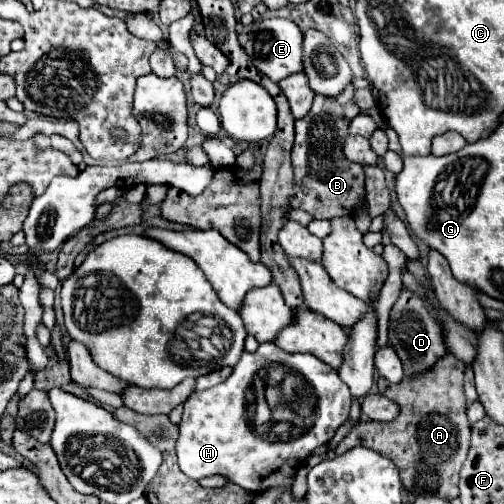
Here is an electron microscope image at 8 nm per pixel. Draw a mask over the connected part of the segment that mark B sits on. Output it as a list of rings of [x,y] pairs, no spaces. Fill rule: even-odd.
[[[348,83],[338,97],[316,93],[310,113],[302,119],[296,119],[296,143],[292,149],[296,195],[290,199],[290,205],[308,211],[314,219],[352,215],[356,201],[366,193],[362,165],[348,161],[344,155],[348,123],[360,113],[360,107],[354,101],[354,93],[354,83]],[[302,185],[308,189],[308,193],[302,191]]]

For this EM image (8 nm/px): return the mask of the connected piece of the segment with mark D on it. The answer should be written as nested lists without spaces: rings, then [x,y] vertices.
[[[402,289],[398,301],[390,311],[390,345],[396,349],[398,357],[404,363],[404,373],[424,373],[438,357],[446,353],[446,345],[442,341],[442,327],[426,309],[426,303],[420,295]]]

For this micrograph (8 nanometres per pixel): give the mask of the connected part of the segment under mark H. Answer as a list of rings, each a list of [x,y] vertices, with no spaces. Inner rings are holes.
[[[262,343],[256,353],[242,353],[242,359],[232,369],[232,375],[208,389],[208,391],[196,391],[188,397],[184,403],[184,415],[180,421],[180,437],[176,445],[178,453],[178,465],[182,473],[186,473],[192,479],[202,479],[210,475],[226,475],[232,483],[262,493],[276,485],[290,483],[294,473],[278,473],[276,471],[294,471],[300,461],[304,461],[318,445],[328,443],[336,429],[348,419],[350,411],[350,389],[346,389],[346,383],[340,381],[338,373],[320,361],[314,355],[290,355],[282,349],[278,349],[274,343]],[[270,365],[286,365],[294,367],[294,371],[302,375],[314,375],[314,385],[330,385],[330,389],[322,389],[316,393],[316,405],[312,411],[310,421],[306,423],[306,429],[298,433],[296,437],[290,437],[288,441],[268,441],[258,437],[252,429],[248,429],[248,415],[246,415],[246,390],[251,386],[255,373],[262,367]]]

